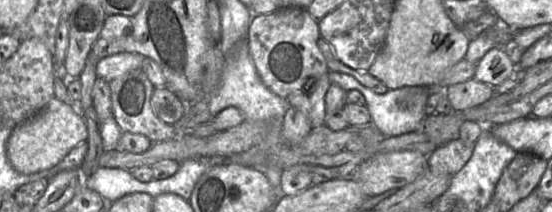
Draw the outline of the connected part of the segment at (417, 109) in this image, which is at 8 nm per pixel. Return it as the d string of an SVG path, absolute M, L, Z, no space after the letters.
M329 71L328 76L331 84L337 84L345 91L355 89L363 94L366 100L365 105L371 116L371 124L385 137L417 131L427 117L424 109L430 93L426 86L404 86L378 94L348 74Z

